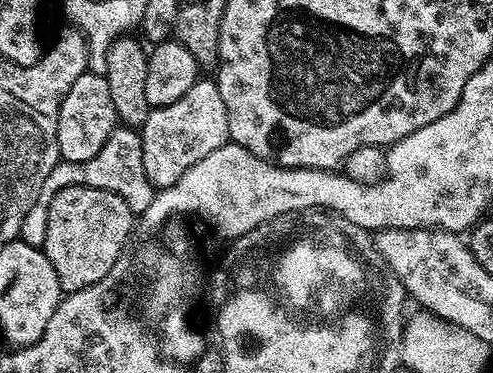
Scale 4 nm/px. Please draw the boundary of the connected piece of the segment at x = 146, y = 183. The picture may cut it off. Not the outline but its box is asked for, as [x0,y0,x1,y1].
[19,124,157,247]

